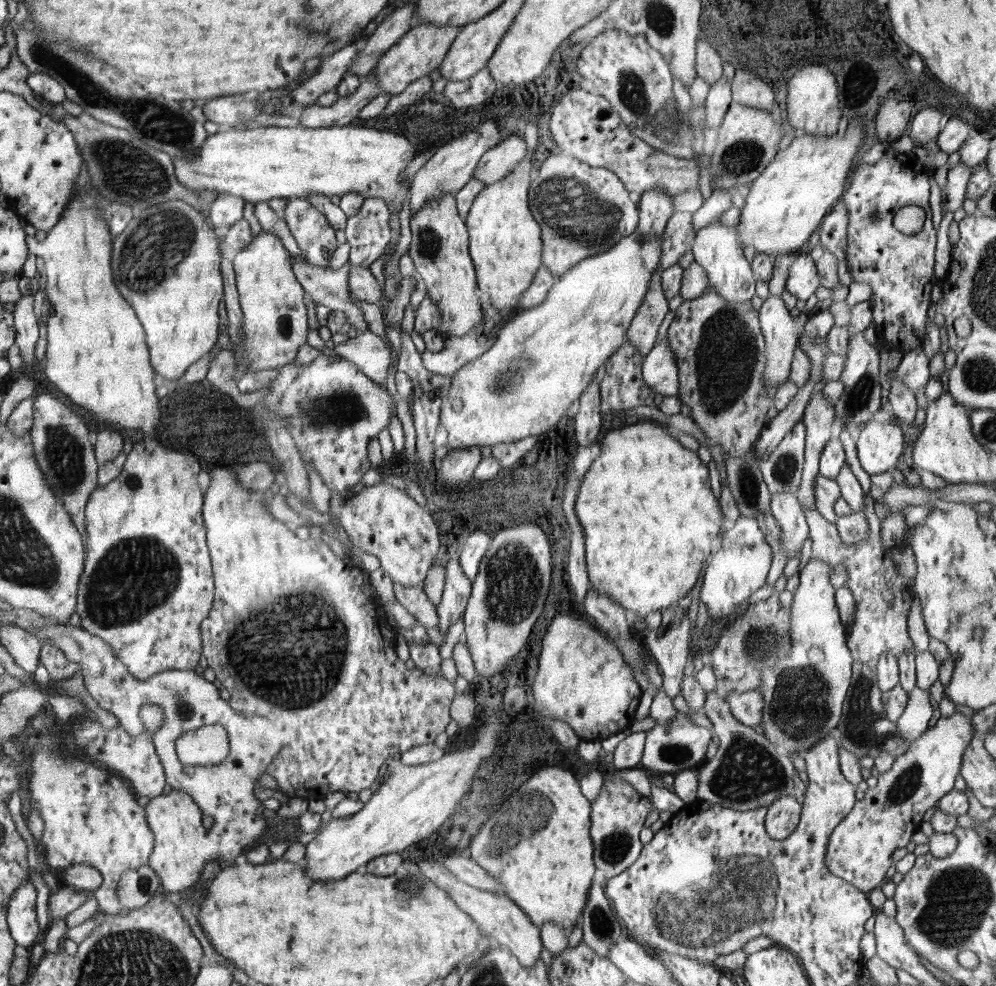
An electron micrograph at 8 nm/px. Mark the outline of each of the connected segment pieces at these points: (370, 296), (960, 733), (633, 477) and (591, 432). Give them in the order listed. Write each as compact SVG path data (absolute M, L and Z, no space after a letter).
M351 265L348 284L350 295L358 301L377 304L382 299L383 286L369 267Z
M958 711L952 716L940 717L935 726L928 728L924 734L915 738L909 749L894 759L892 768L880 773L878 784L870 788L866 796L854 804L852 811L842 820L842 823L834 828L828 838L824 863L832 874L867 894L884 883L886 872L894 862L892 853L896 849L906 847L911 842L910 836L915 830L920 830L924 814L934 805L938 805L942 796L946 796L954 789L956 778L960 775L964 751L975 735L979 735L972 727L970 719Z
M636 423L609 431L605 434L604 441L602 441L600 448L602 448L602 453L592 462L589 470L585 473L584 479L579 484L579 493L576 499L576 512L578 518L580 518L580 524L582 524L584 530L586 530L585 555L587 573L590 577L589 588L592 588L592 590L598 592L598 594L610 596L610 598L618 601L625 609L636 610L640 616L645 618L651 612L667 609L671 604L674 604L674 602L678 602L680 598L685 598L686 594L694 588L694 584L696 584L696 580L698 580L698 574L700 574L704 562L710 558L712 542L714 542L714 538L718 538L718 534L720 534L724 514L722 513L722 509L720 509L720 502L716 500L716 496L714 496L714 492L712 492L708 468L706 468L706 464L698 458L698 452L686 450L678 440L674 440L672 436L668 436L668 434L662 430L662 426L660 426L659 423Z
M600 380L592 381L592 385L586 388L580 397L580 410L574 418L575 438L581 447L594 444L600 434Z

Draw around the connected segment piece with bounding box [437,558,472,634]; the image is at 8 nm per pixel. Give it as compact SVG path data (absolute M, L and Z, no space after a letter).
M459 558L450 559L445 568L446 584L444 585L442 600L437 606L438 627L444 634L464 614L472 588L470 580L462 574L463 570Z

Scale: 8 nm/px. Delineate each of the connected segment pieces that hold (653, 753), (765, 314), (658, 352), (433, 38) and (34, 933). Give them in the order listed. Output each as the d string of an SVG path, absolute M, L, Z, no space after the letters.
M678 712L671 723L655 725L647 732L640 767L675 774L698 768L706 760L706 750L712 738L713 733L709 728L696 725L689 716Z
M769 294L766 301L762 304L762 308L758 312L758 320L762 336L764 336L764 342L766 342L764 354L766 354L767 358L762 382L764 382L769 395L774 394L779 386L782 386L789 379L794 351L796 351L796 345L798 345L798 338L803 335L804 327L806 327L806 323L808 323L814 313L802 312L797 318L794 318L790 314L790 310L786 308L784 300L779 296L772 296L772 294Z
M669 311L660 323L658 337L652 351L643 359L643 378L650 390L664 396L679 394L679 368L676 366L675 355L668 346L668 328L676 311Z
M430 23L414 24L396 44L393 44L382 55L374 68L375 75L379 78L381 93L390 93L392 96L405 92L411 82L439 68L461 29L462 27L459 26L439 27Z
M30 879L17 888L7 908L7 925L19 946L29 948L40 936L38 914L36 914L36 889Z

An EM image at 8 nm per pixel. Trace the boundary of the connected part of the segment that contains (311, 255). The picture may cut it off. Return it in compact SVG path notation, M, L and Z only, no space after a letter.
M302 198L289 199L281 215L287 222L300 250L303 251L304 260L318 267L329 266L331 254L337 249L338 242L336 228L330 224L327 216L320 212L311 201Z

